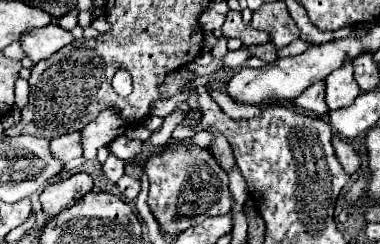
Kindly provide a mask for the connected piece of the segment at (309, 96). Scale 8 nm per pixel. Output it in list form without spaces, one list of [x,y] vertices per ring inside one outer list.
[[[318,81],[312,87],[308,87],[308,91],[304,91],[300,97],[294,99],[294,103],[298,107],[302,107],[304,111],[316,113],[316,115],[324,115],[328,111],[326,99],[324,99],[324,91],[326,91],[326,83]]]

